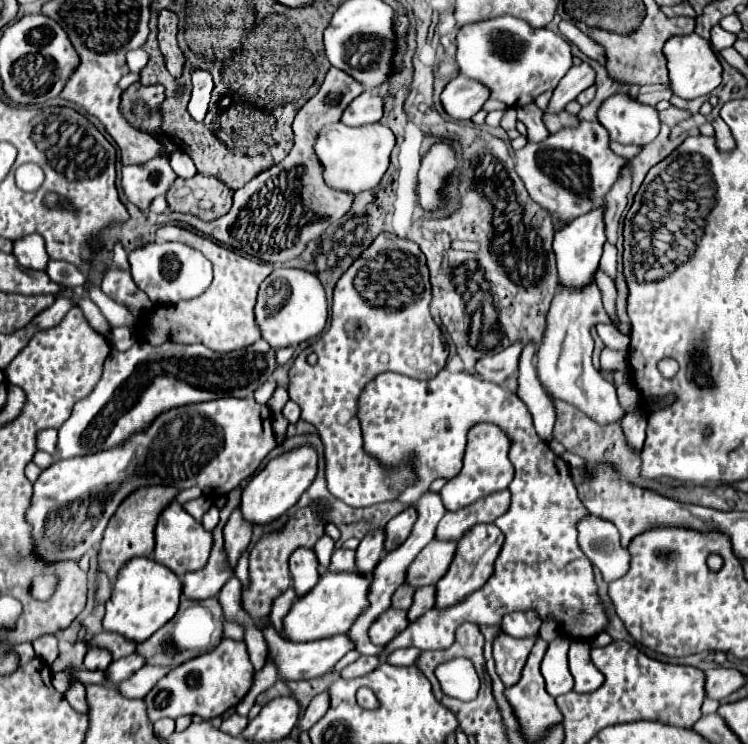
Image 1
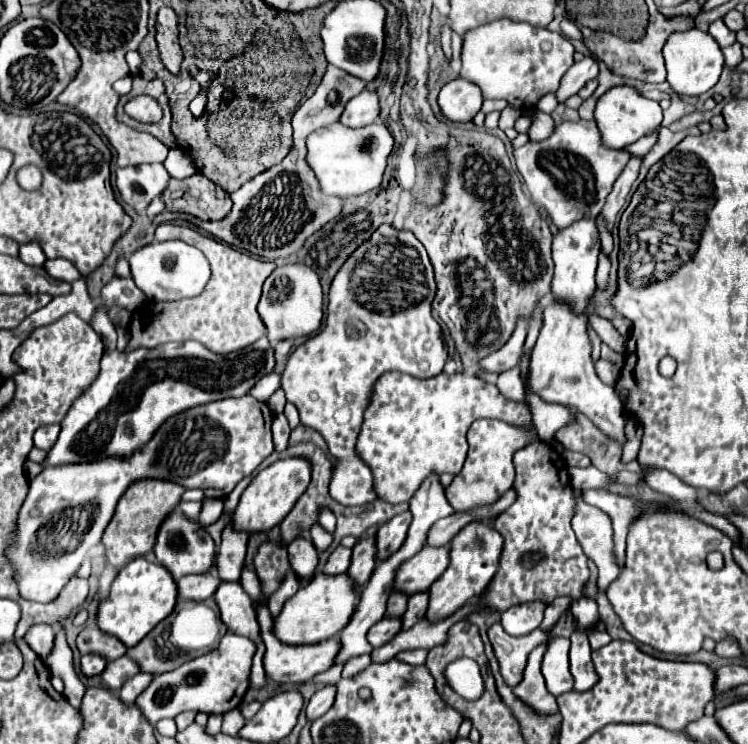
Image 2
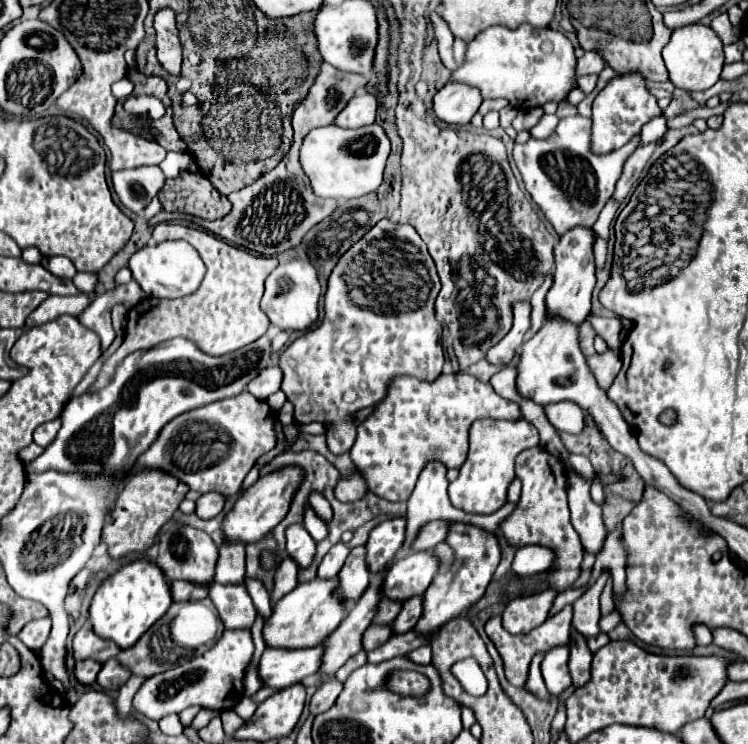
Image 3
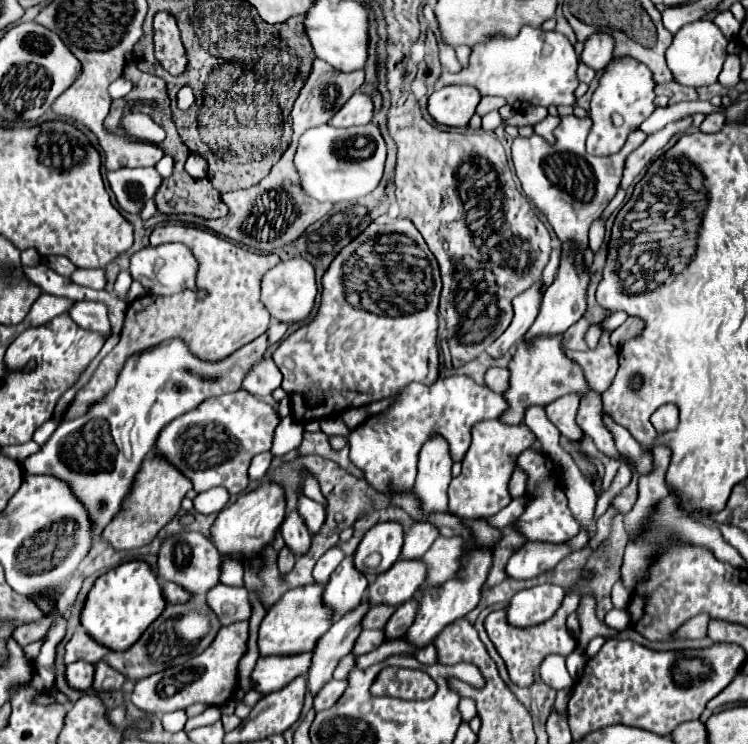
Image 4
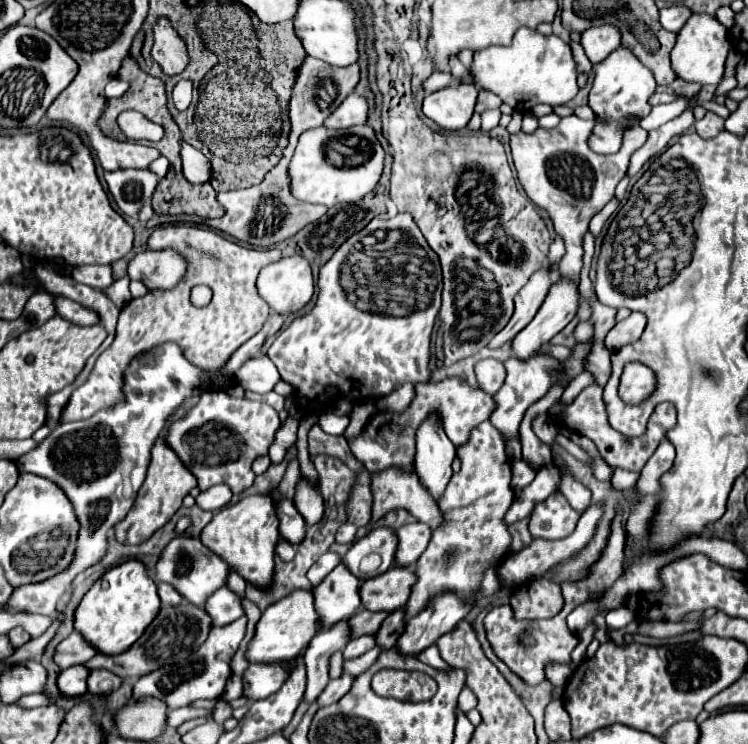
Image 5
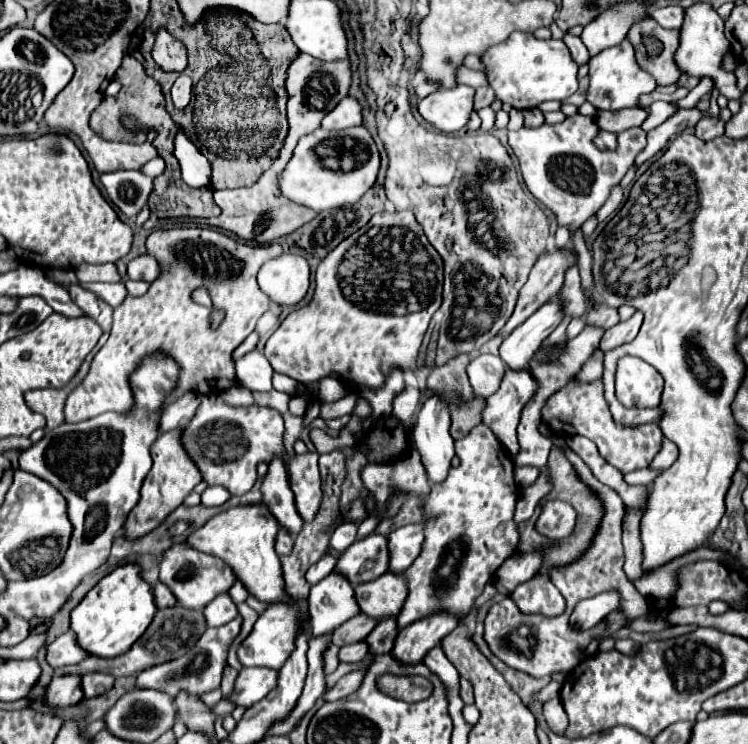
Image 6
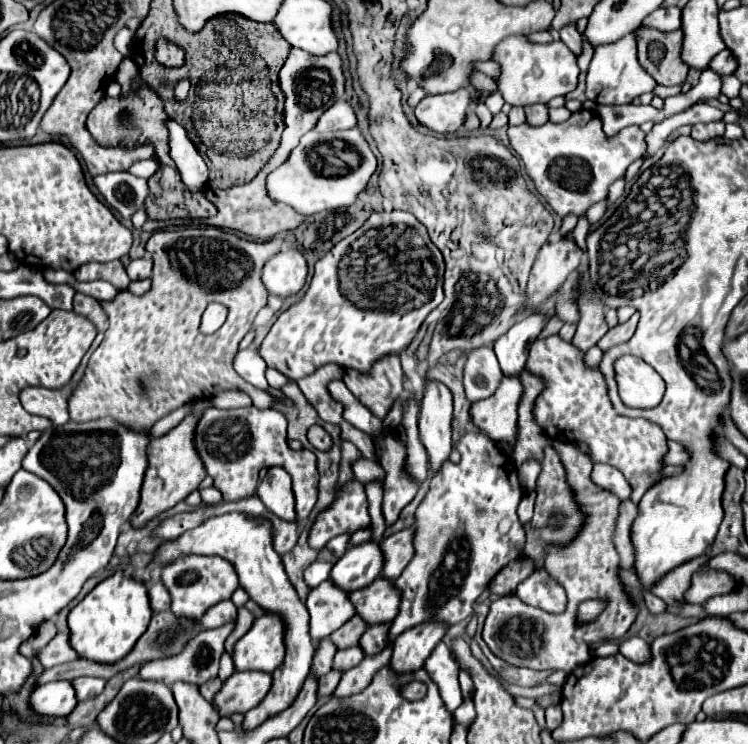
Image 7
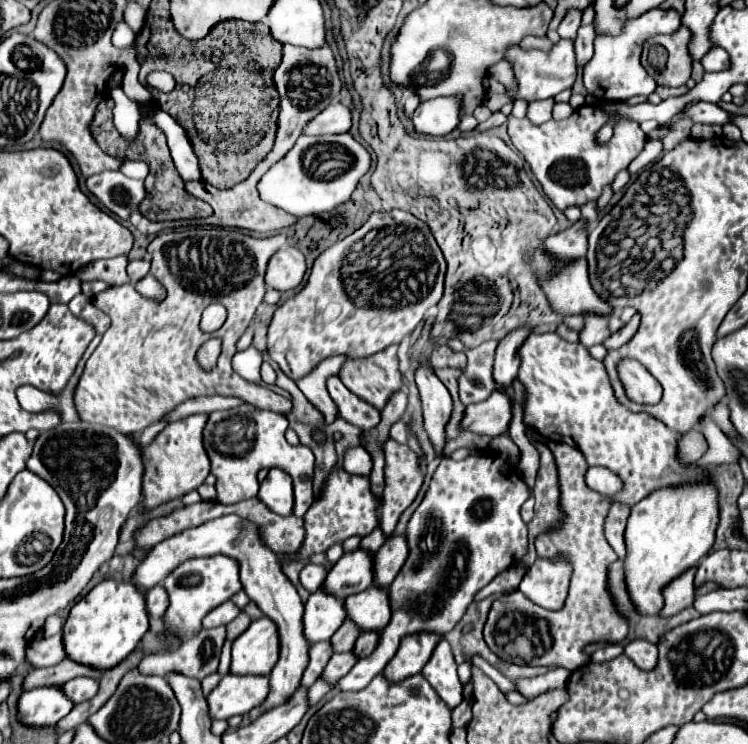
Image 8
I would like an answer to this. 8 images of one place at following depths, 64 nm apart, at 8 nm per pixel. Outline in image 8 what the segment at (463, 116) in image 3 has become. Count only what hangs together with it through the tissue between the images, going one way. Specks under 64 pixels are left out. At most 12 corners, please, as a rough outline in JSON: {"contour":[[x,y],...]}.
{"contour":[[460,96],[422,102],[414,130],[446,136],[458,126]]}

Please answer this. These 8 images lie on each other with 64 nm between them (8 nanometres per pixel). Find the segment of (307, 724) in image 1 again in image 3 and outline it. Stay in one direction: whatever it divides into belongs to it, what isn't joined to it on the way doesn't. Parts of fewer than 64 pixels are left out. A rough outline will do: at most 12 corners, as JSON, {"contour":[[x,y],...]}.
{"contour":[[324,682],[310,702],[310,712],[326,712],[342,692],[342,682]]}

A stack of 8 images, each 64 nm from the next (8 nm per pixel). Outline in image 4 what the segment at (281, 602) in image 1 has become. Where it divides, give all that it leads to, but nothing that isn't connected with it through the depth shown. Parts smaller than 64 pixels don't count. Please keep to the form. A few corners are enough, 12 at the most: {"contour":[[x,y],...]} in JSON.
{"contour":[[284,546],[278,554],[280,572],[290,572],[296,556]]}

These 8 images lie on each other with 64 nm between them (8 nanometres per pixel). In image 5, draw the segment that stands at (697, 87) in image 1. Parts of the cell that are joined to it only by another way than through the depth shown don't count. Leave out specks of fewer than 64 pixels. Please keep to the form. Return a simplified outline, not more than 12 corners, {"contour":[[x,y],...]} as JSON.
{"contour":[[692,14],[670,54],[686,82],[724,78],[732,48],[726,28]]}

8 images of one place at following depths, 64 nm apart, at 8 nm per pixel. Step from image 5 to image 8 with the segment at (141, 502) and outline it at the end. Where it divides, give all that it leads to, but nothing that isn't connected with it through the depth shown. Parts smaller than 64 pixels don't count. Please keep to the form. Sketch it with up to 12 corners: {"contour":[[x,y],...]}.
{"contour":[[186,416],[144,448],[144,506],[196,490],[210,474],[202,432]]}

